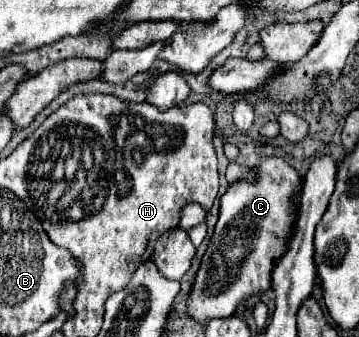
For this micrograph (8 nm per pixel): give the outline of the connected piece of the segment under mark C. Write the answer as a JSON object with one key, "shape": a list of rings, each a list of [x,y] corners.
{"shape":[[[263,157],[255,165],[255,181],[239,179],[227,187],[219,205],[219,221],[185,301],[191,321],[229,317],[239,303],[261,297],[271,287],[271,271],[295,233],[295,199],[301,189],[301,175],[283,157]]]}

